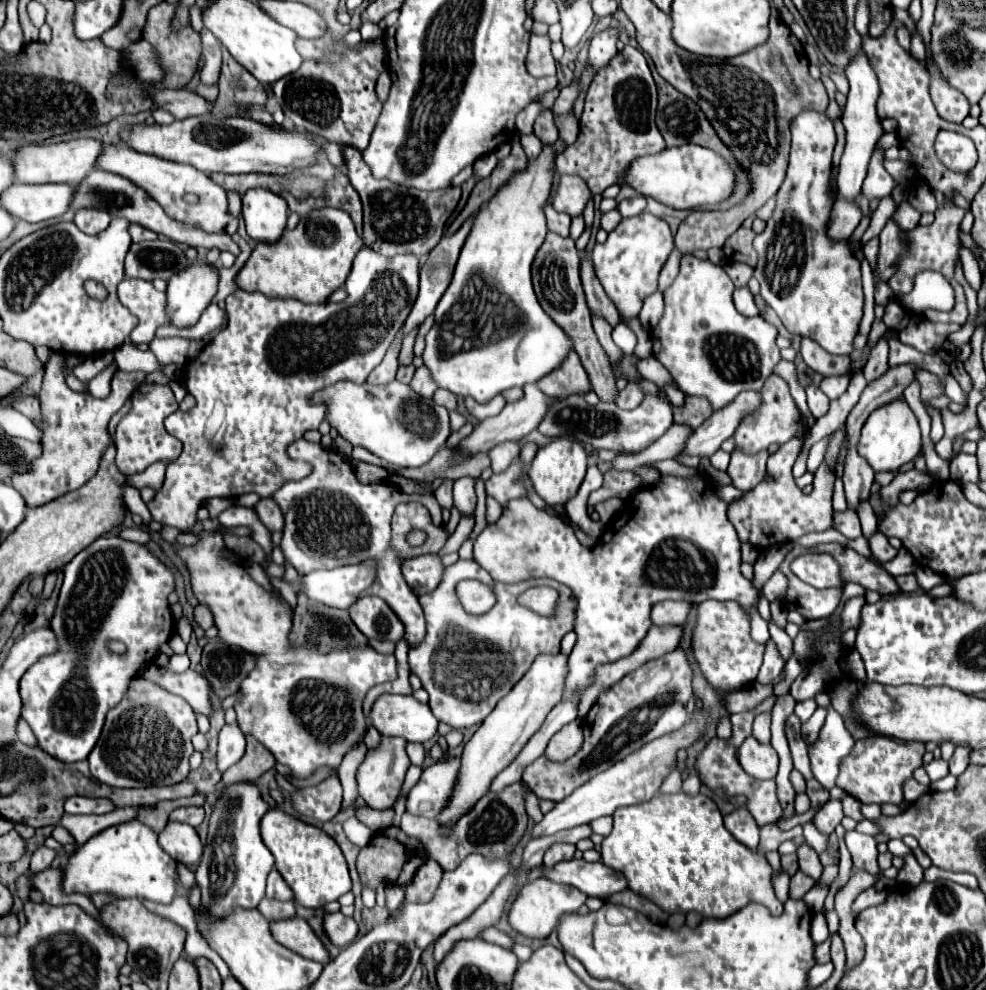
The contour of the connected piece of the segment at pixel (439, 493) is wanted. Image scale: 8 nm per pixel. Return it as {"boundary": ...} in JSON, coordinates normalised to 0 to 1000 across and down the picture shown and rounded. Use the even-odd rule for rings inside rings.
{"boundary":[[[450,484],[450,488],[440,496],[440,502],[448,514],[458,514],[458,488],[460,486]]]}

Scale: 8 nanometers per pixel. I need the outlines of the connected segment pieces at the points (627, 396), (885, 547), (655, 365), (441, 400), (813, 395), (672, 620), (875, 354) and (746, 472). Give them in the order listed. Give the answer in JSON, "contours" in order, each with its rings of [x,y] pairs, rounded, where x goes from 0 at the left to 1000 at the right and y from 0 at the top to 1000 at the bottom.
{"contours":[[[[637,387],[625,401],[625,409],[627,411],[633,411],[633,413],[645,413],[649,407],[651,407],[651,395],[647,393],[645,387]]],[[[892,536],[882,544],[882,555],[884,555],[884,561],[886,561],[892,569],[899,569],[899,567],[907,565],[909,559],[911,559],[907,553],[903,553],[901,544],[899,544]]],[[[661,359],[655,361],[655,363],[647,363],[647,365],[645,365],[645,373],[647,373],[647,377],[649,377],[651,381],[663,385],[667,391],[671,391],[671,387],[682,387],[680,377],[677,377],[677,375],[667,367],[667,363],[661,361]]],[[[444,393],[444,395],[440,397],[440,407],[442,407],[442,409],[448,409],[448,411],[452,411],[454,415],[460,415],[460,413],[465,411],[462,399],[458,399],[456,395],[450,395],[450,393]]],[[[819,389],[817,391],[817,399],[819,399],[819,411],[824,415],[824,419],[830,423],[834,419],[840,417],[842,413],[842,403],[836,399],[836,395],[828,389]]],[[[673,607],[673,609],[665,609],[665,613],[661,613],[661,631],[692,631],[698,617],[700,617],[700,609],[694,607]]],[[[892,342],[890,348],[884,353],[882,363],[876,371],[876,381],[880,387],[884,387],[890,381],[895,381],[897,375],[901,375],[901,346],[897,342]]],[[[744,454],[738,472],[742,490],[753,496],[761,496],[763,492],[767,492],[777,478],[777,464],[779,456],[771,456],[769,460],[755,460],[753,456]]]]}

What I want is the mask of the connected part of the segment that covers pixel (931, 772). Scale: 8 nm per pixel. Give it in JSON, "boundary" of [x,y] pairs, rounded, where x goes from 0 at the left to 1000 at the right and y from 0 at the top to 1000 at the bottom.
{"boundary":[[[953,767],[953,769],[945,769],[945,771],[941,771],[937,777],[939,777],[943,789],[949,789],[949,787],[955,787],[955,785],[961,783],[961,771],[955,769],[955,767]]]}

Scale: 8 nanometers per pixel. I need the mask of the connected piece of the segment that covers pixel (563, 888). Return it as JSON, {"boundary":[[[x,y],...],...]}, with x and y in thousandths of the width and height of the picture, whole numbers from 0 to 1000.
{"boundary":[[[544,888],[544,890],[538,890],[533,892],[521,914],[517,916],[515,920],[515,928],[517,928],[517,934],[527,940],[529,944],[533,946],[542,946],[542,948],[554,948],[566,934],[568,926],[572,922],[584,922],[592,912],[594,912],[594,904],[590,900],[584,900],[584,896],[576,896],[576,894],[570,894],[570,892],[560,892],[558,888]]]}

